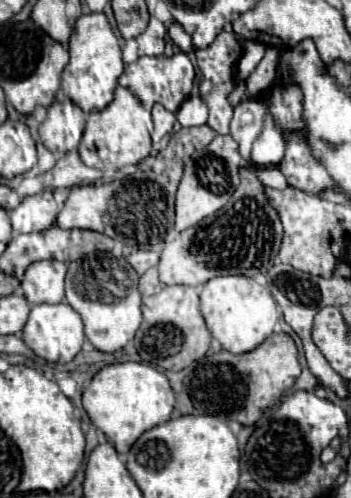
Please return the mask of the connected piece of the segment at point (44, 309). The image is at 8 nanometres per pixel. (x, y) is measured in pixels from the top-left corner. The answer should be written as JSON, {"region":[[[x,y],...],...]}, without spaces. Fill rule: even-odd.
{"region":[[[61,302],[61,304],[35,304],[35,306],[31,306],[27,324],[23,328],[23,342],[39,358],[43,358],[47,362],[57,362],[57,364],[71,362],[79,354],[83,340],[85,340],[85,334],[83,334],[81,316],[69,304]]]}

